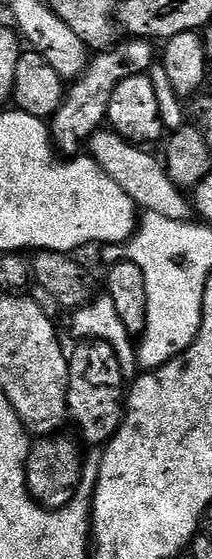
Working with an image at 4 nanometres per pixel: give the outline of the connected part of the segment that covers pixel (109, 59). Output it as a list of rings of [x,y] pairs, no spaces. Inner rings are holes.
[[[133,37],[125,41],[120,41],[107,50],[97,52],[86,64],[86,71],[82,76],[69,84],[60,109],[56,109],[56,113],[50,116],[48,120],[50,136],[54,147],[63,156],[77,156],[89,144],[91,137],[97,131],[103,130],[108,105],[112,101],[112,93],[116,85],[120,85],[120,81],[124,81],[129,75],[147,74],[154,66],[156,47],[153,42]]]

